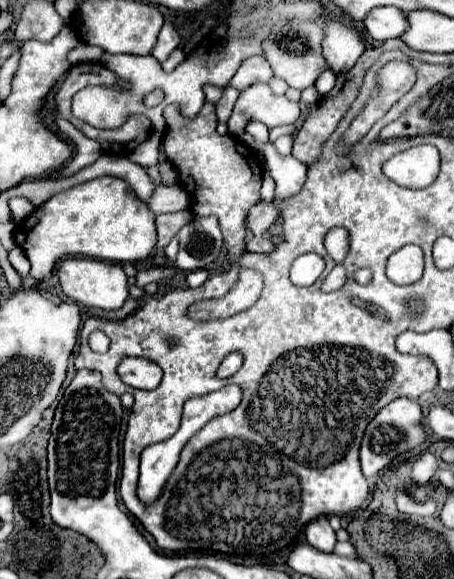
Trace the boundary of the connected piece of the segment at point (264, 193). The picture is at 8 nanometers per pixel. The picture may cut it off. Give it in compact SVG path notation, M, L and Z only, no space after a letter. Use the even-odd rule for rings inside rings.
M267 176L262 180L260 189L260 199L264 202L271 202L275 197L275 182L271 176Z

